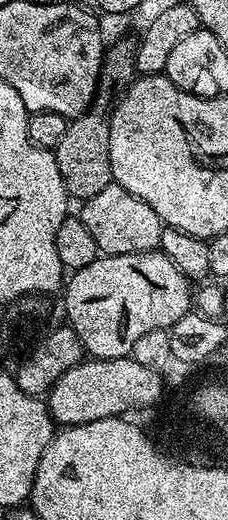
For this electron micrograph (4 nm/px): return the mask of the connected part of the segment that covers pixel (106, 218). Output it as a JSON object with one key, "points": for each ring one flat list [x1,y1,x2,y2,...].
{"points":[[111,184,106,190,94,194,94,198,83,201,79,205,78,215,86,230,94,237,101,254,106,256,121,256,122,254,142,254,154,252,160,246,160,233,162,225,158,214,142,198,130,194,122,186]]}

